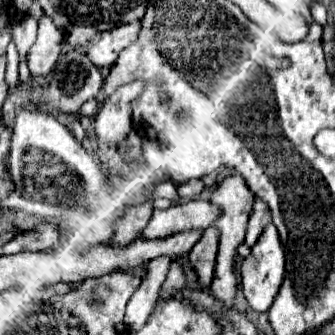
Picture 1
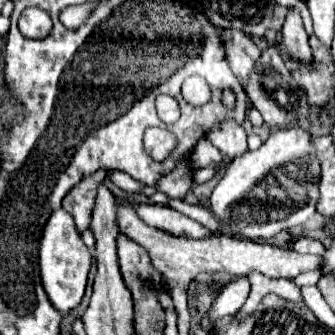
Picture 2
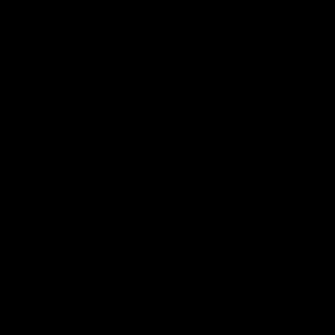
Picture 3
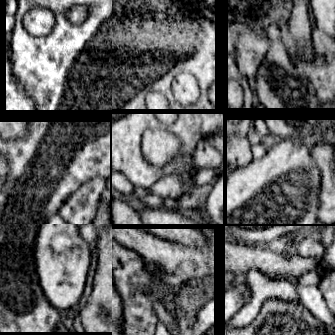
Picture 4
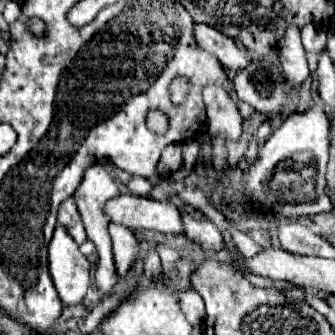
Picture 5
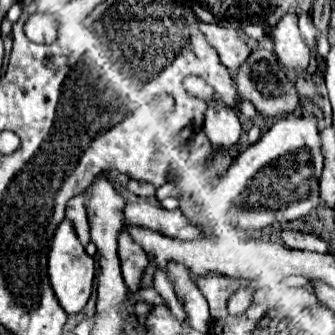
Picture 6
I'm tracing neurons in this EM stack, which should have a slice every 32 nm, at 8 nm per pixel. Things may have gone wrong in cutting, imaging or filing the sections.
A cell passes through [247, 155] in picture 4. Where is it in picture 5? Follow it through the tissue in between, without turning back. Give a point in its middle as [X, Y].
[224, 120]

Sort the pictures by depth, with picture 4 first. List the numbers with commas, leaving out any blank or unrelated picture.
4, 2, 6, 1, 5

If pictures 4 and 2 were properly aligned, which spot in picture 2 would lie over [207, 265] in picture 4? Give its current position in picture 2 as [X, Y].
[216, 260]

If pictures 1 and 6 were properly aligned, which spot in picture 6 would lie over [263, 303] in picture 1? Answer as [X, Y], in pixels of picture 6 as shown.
[71, 303]

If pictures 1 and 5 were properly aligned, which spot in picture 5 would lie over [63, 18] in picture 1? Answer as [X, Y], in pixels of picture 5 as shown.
[275, 22]

